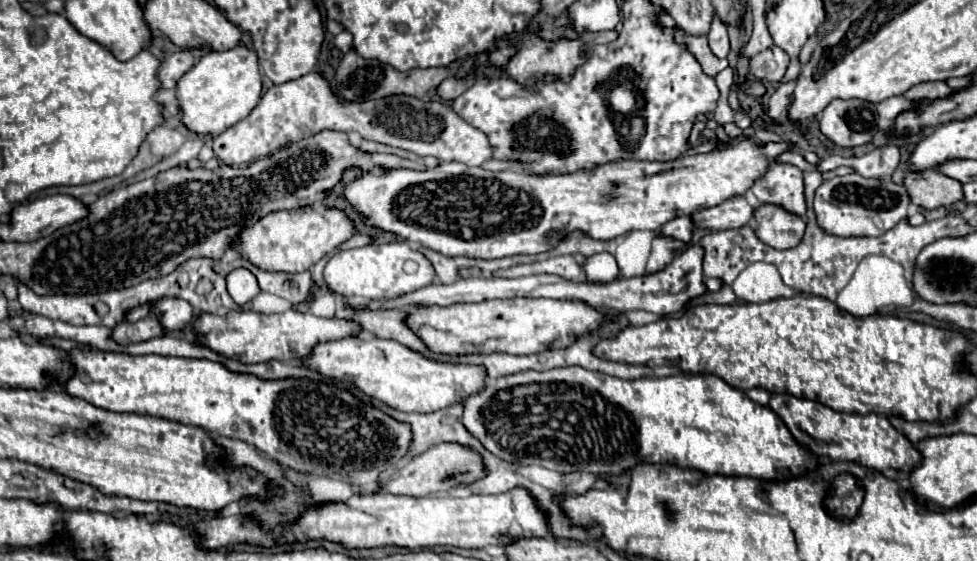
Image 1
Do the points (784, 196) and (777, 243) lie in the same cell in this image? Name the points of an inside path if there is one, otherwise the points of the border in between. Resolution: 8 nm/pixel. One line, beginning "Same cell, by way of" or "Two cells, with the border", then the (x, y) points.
Two cells, with the border (759, 204), (767, 203), (772, 205), (779, 205), (780, 207), (783, 207), (784, 209), (790, 211), (790, 213), (795, 213), (796, 215), (805, 218)

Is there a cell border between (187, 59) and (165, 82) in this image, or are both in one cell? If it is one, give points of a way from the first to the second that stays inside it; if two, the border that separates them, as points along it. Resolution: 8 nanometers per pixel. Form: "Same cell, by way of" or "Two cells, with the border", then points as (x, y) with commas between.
Same cell, by way of (180, 67)

